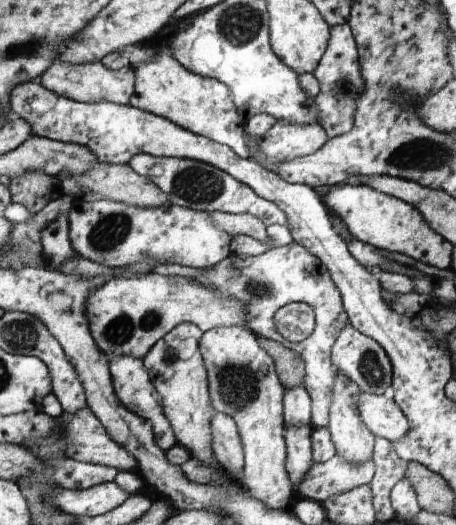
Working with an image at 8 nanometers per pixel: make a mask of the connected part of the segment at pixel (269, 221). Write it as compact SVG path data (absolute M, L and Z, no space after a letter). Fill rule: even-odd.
M149 154L135 155L127 164L135 170L135 173L148 178L150 177L149 169L153 165L161 165L163 173L151 177L151 179L155 182L155 185L158 185L167 193L173 205L203 210L204 212L227 211L229 213L251 214L264 221L267 226L273 225L273 223L279 223L279 225L287 225L288 223L289 218L286 213L283 213L283 210L275 205L275 202L259 197L250 186L245 185L238 178L231 177L231 174L217 169L214 165L197 160L155 157Z

